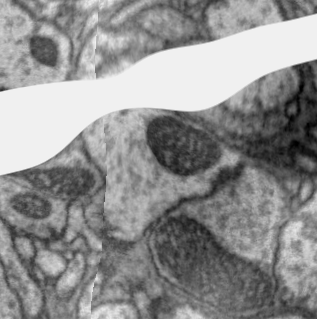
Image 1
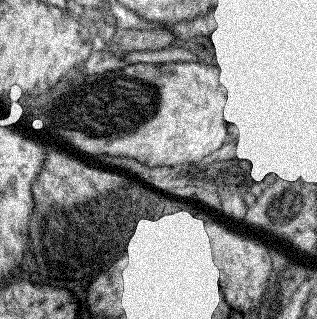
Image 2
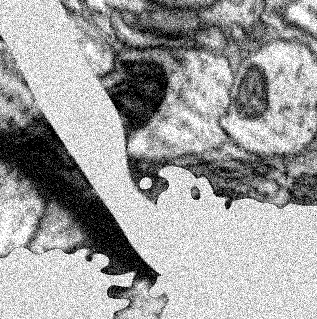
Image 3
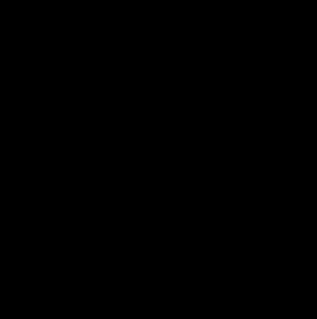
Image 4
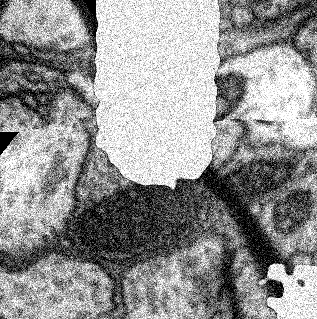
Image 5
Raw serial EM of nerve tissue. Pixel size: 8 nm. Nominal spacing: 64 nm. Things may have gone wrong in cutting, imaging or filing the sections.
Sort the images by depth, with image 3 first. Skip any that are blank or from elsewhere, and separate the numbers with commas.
3, 2, 5, 1

